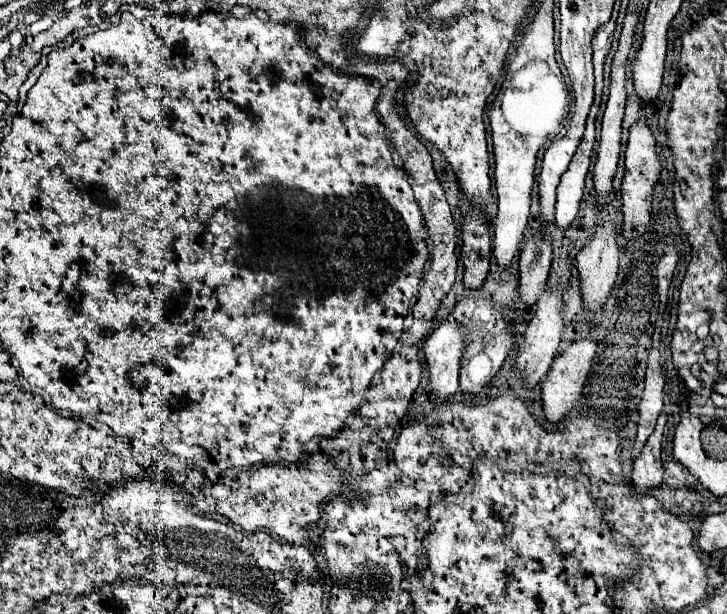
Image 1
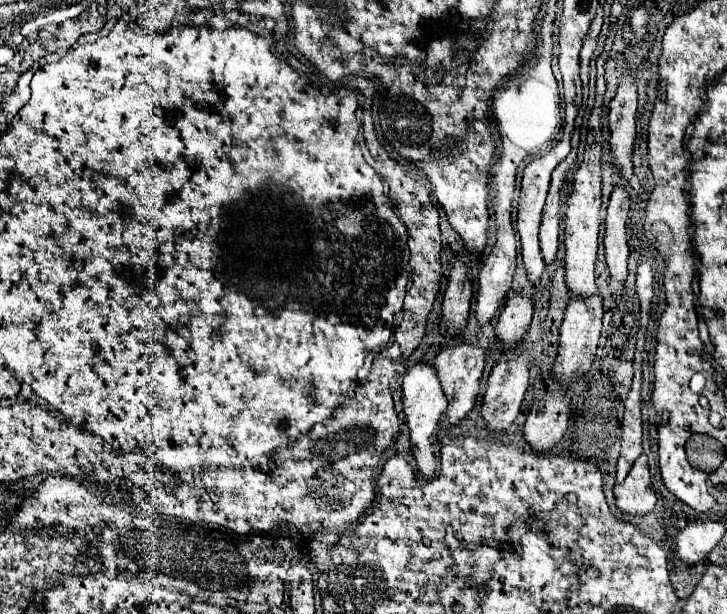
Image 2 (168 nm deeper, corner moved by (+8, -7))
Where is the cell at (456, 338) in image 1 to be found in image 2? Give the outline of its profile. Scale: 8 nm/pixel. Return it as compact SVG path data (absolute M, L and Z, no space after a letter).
M419 364L407 370L407 374L403 376L403 412L407 416L407 426L409 426L409 438L411 438L411 448L413 448L413 456L417 462L417 472L421 474L421 478L431 480L435 476L435 466L437 466L437 458L433 454L433 446L431 446L431 434L437 428L437 422L441 418L441 414L447 408L447 398L441 390L439 378L433 370L431 364Z

